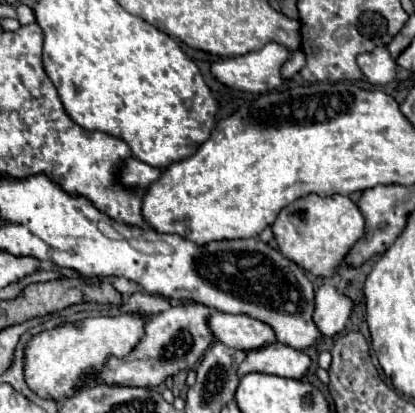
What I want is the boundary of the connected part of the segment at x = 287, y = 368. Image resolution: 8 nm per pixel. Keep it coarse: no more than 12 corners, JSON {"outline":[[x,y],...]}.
{"outline":[[281,342],[247,352],[237,374],[299,380],[311,360]]}

